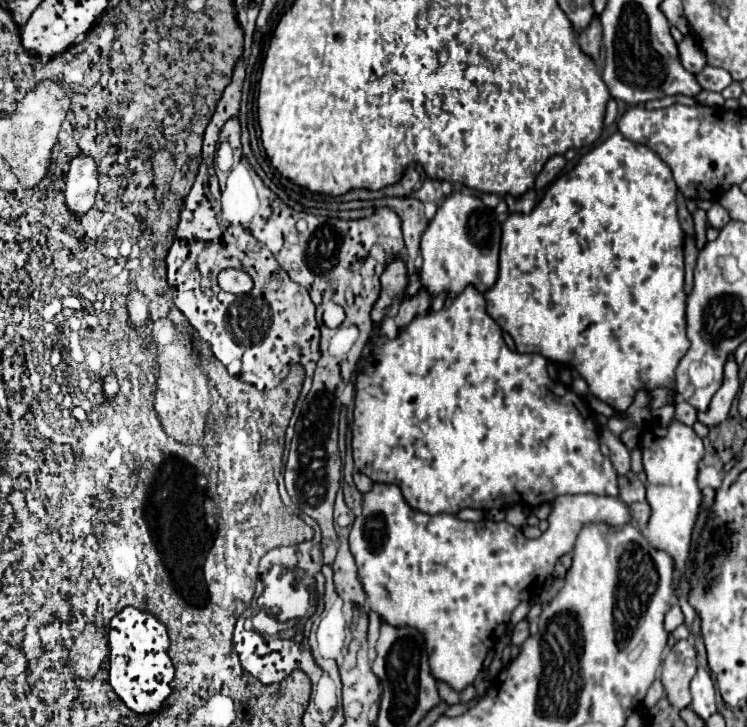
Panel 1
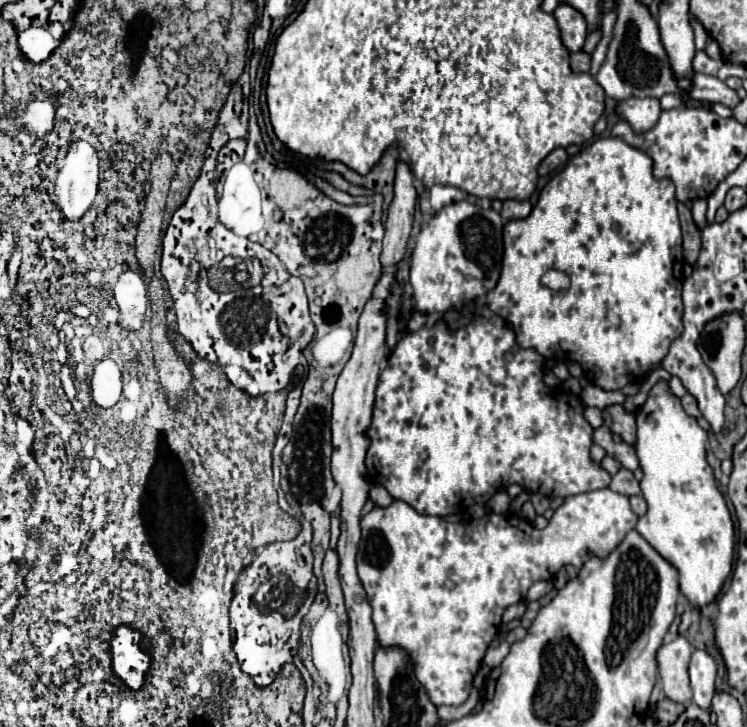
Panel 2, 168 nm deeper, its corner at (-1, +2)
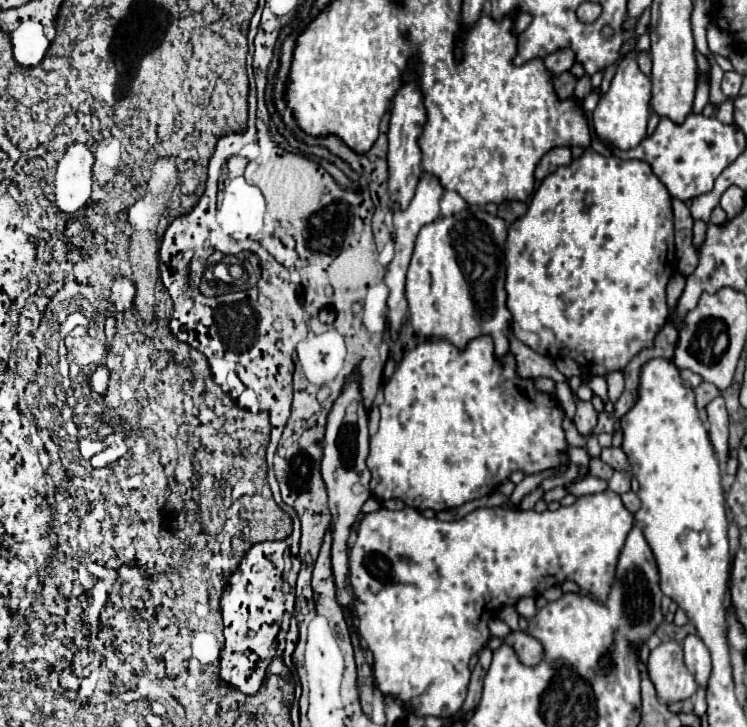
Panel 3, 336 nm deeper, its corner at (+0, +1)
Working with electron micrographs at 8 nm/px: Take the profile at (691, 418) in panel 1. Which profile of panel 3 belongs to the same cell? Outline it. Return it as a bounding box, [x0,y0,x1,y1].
[695,383,719,409]

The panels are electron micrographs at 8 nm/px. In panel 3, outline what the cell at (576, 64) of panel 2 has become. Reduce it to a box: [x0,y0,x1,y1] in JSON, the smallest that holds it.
[555,71,577,99]

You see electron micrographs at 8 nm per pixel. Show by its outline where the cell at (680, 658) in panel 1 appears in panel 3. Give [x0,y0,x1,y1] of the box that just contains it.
[649,641,697,703]

